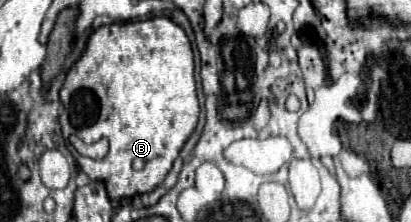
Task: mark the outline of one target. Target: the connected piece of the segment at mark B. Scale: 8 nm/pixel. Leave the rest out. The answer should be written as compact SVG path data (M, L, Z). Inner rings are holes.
M155 17L147 21L113 23L99 27L87 41L87 49L81 59L71 67L61 89L61 129L65 141L77 135L85 143L109 139L109 153L101 161L85 159L75 151L79 169L91 179L105 183L107 195L113 203L133 199L135 195L151 193L163 183L171 171L175 157L183 143L189 139L197 125L199 101L193 79L193 51L185 31L167 17Z

